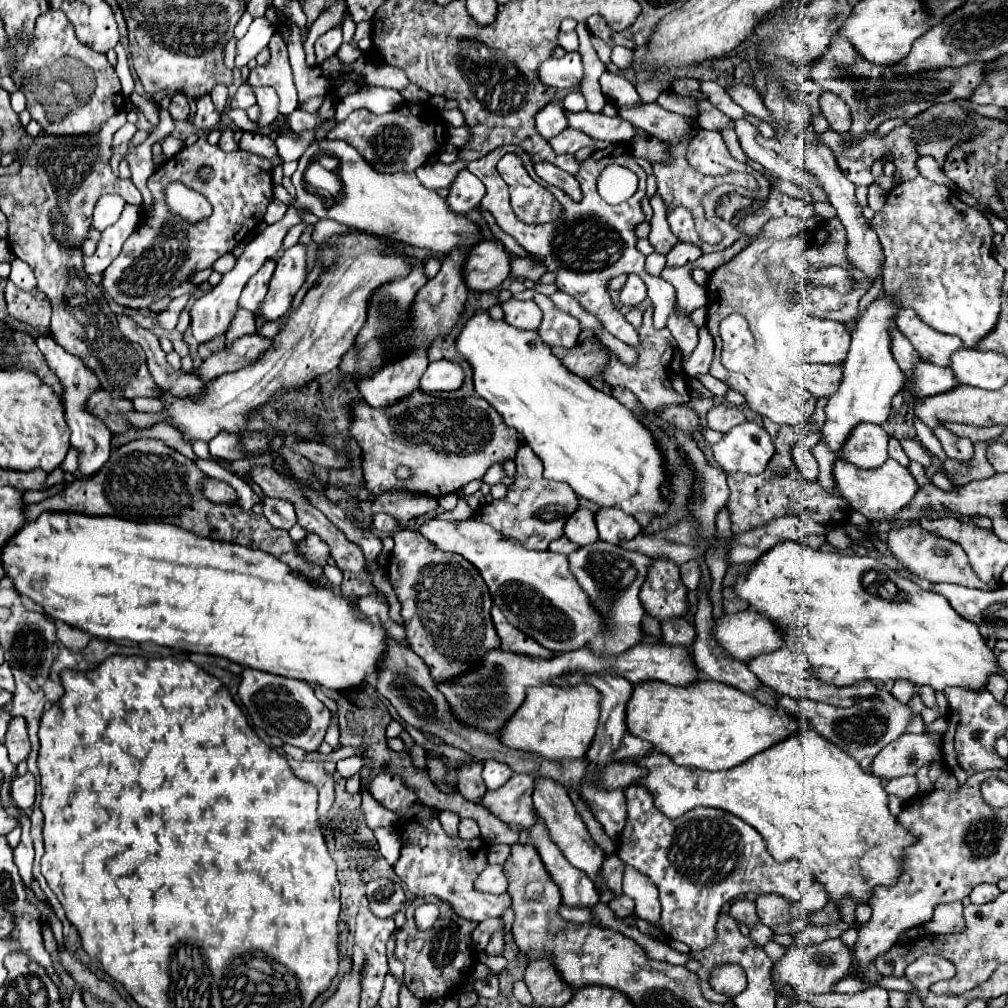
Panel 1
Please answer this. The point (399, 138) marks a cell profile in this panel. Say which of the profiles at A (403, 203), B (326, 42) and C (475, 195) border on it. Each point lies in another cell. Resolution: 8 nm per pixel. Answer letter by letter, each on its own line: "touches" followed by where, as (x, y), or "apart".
A: touches (365, 160)
B: apart
C: apart

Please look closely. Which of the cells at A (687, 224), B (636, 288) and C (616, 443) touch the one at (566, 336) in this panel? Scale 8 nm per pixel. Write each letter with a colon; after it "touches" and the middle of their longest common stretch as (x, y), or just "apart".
A: apart
B: apart
C: touches (543, 340)

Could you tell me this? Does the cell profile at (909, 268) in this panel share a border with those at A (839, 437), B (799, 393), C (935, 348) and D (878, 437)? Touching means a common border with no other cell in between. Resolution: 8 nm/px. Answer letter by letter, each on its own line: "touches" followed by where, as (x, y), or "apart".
A: touches (893, 298)
B: apart
C: touches (931, 326)
D: apart

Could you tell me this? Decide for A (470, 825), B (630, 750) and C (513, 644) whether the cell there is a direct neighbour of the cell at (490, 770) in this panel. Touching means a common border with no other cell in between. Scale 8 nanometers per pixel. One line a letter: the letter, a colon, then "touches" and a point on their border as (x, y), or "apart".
A: apart
B: apart
C: apart

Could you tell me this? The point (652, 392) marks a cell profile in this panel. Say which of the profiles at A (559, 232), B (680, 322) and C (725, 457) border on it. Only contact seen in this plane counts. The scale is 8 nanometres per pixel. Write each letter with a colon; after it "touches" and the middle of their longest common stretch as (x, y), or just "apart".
A: touches (653, 322)
B: touches (676, 342)
C: apart

